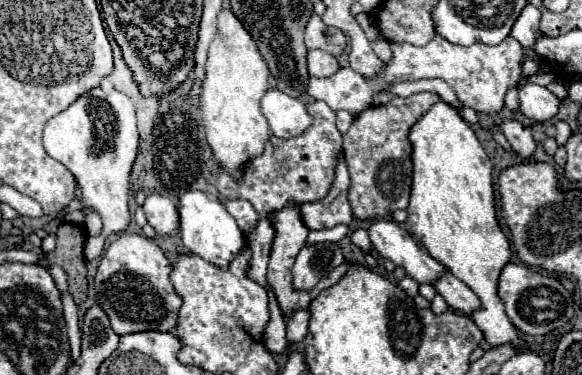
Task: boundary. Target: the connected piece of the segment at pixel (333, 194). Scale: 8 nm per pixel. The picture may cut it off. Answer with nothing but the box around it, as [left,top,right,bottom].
[300,152,354,230]

